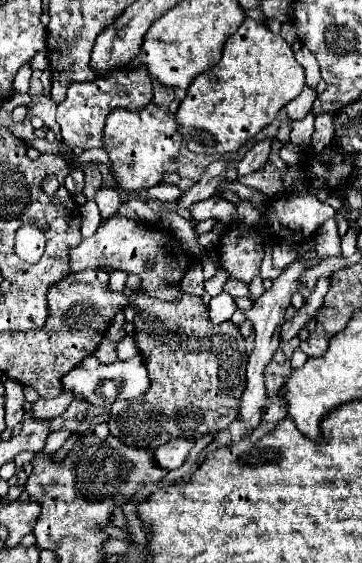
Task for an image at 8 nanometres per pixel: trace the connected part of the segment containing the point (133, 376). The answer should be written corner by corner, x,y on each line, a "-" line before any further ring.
94,355
86,357
84,361
80,361
80,365
76,365
76,369
72,369
72,373
68,373
68,377
64,377
64,389
70,389
76,393
76,399
88,399
92,405
112,405
118,399
134,399
138,395
142,395
146,389
150,387
150,379
146,373
146,363
140,355
128,359
128,361
114,361
114,363
98,363
98,359

